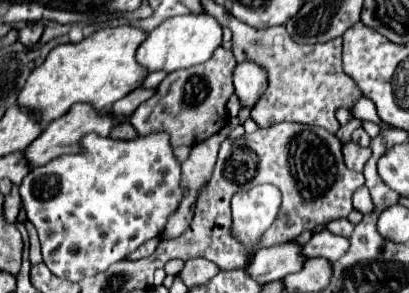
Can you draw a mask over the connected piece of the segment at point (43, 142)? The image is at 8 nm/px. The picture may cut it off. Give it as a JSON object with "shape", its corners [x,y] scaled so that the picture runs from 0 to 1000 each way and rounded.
{"shape":[[[183,355],[159,396],[130,410],[105,444],[105,457],[61,512],[61,532],[76,553],[76,573],[86,573],[86,567],[115,560],[120,546],[130,546],[139,532],[154,532],[154,526],[178,526],[178,519],[193,526],[198,519],[198,491],[193,485],[198,485],[198,471],[208,457],[232,451],[242,464],[267,464],[276,430],[286,430],[286,423],[296,423],[306,410],[311,410],[311,396],[276,396],[267,375],[232,375],[222,355]]]}

